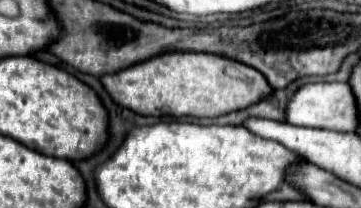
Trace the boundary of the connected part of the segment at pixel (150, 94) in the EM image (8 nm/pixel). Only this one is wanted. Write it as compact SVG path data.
M167 51L143 63L135 63L113 75L99 77L109 97L139 115L217 117L249 107L271 91L267 79L253 67L215 53Z

